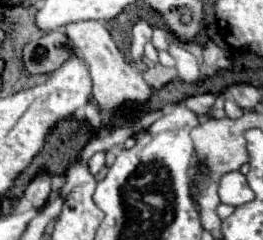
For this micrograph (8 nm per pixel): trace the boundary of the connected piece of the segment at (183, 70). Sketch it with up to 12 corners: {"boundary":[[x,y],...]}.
{"boundary":[[175,42],[169,54],[177,62],[179,80],[195,84],[201,80],[199,64],[193,54]]}

